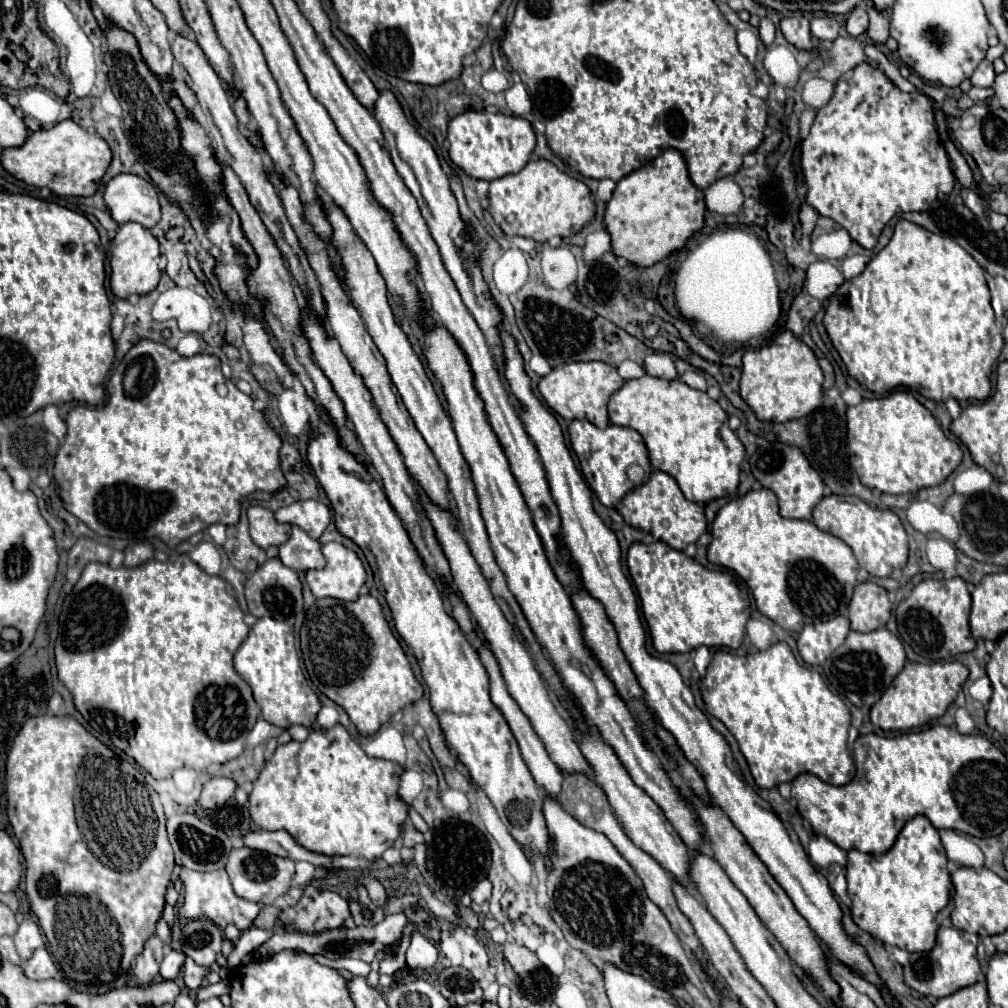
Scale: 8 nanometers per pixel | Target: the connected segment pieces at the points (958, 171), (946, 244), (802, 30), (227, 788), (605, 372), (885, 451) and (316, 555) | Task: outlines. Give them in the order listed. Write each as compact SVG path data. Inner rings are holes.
M950 139L944 142L945 149L951 161L952 171L956 179L965 188L972 187L973 184L973 174L968 166L964 156L957 149L954 142Z
M900 219L897 226L895 226L891 242L867 264L865 272L861 276L853 278L853 282L845 280L841 284L841 288L829 298L829 306L827 306L823 324L827 328L827 334L833 342L833 346L835 346L835 350L843 358L843 362L847 366L847 372L861 386L867 386L876 395L887 394L897 389L897 386L903 386L903 388L909 390L916 390L929 400L949 400L949 396L955 398L955 400L985 400L991 392L991 380L989 380L991 366L997 362L999 352L1003 348L1003 328L997 324L989 300L991 300L991 294L989 294L989 288L987 288L987 282L985 282L985 272L967 250L963 250L957 242L953 242L945 236L933 234L933 232L913 224L913 222Z
M803 14L781 18L779 28L781 28L781 32L789 44L803 48L803 50L815 48L813 40L811 40L811 32L809 32L809 20Z
M211 778L203 790L201 790L201 796L199 796L199 804L203 808L215 808L215 806L221 806L225 804L233 794L235 794L235 788L237 784L231 780L231 778Z
M573 362L553 368L547 376L543 376L539 392L547 406L565 420L589 420L591 424L597 424L597 428L607 428L607 400L623 386L623 382L625 380L619 376L617 368L605 362Z
M901 390L847 408L847 440L851 466L861 484L887 494L939 486L963 460L959 444L943 434L933 414L913 394Z
M293 526L291 538L279 546L279 560L293 570L311 570L325 566L319 540L313 540L297 526Z

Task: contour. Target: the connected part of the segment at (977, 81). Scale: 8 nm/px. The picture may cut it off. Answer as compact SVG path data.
M983 60L975 74L971 76L971 82L973 86L979 86L979 88L991 88L993 82L995 82L995 70L993 70L993 64L989 60Z

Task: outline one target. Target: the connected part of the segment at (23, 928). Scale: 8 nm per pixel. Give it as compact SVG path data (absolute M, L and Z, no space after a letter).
M31 918L21 922L13 940L15 940L15 948L23 960L29 960L29 956L33 956L33 952L45 944L45 938L43 938L39 926Z

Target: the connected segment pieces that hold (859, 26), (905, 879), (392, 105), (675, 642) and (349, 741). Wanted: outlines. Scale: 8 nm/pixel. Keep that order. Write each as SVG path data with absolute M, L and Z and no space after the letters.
M855 6L855 8L851 10L851 14L849 14L849 18L847 18L847 24L845 24L847 32L849 32L851 36L859 36L859 34L863 34L863 32L867 30L867 26L869 26L867 12L863 10L863 6Z
M927 816L911 818L897 836L893 848L885 854L873 856L849 850L847 884L851 914L861 930L879 938L883 944L907 952L929 952L935 946L935 934L939 928L935 916L947 906L953 884L939 832Z
M381 90L379 92L379 98L375 102L375 108L373 108L373 114L381 126L381 132L385 136L385 142L387 142L387 148L389 148L389 154L391 154L391 160L397 168L397 172L401 174L401 178L405 180L407 188L411 190L411 194L417 198L419 202L419 208L423 212L423 218L427 220L429 228L431 228L431 234L441 250L441 258L443 258L443 264L447 268L447 272L451 274L465 306L469 308L469 312L475 316L479 328L483 330L491 350L493 350L493 356L495 356L495 362L497 362L497 368L501 372L501 342L499 342L499 332L497 332L497 324L501 322L501 312L493 300L493 296L489 294L489 288L481 276L481 268L475 264L475 258L473 258L473 242L467 240L467 236L463 236L465 232L465 224L463 224L463 218L459 214L459 208L457 208L457 202L455 202L455 196L451 194L449 190L449 180L439 164L439 158L433 150L433 146L417 132L417 128L405 118L403 114L403 108L399 104L399 100L395 98L395 94L391 90Z
M635 542L629 548L627 554L627 566L631 572L631 580L637 588L643 616L647 620L653 646L657 652L691 652L699 646L727 646L727 648L739 648L745 636L745 624L751 616L749 602L741 596L733 576L723 570L709 570L701 566L697 560L685 556L683 552L667 546L665 542L653 542L653 544L641 544Z
M337 724L331 730L311 730L309 738L305 742L295 742L291 740L289 744L283 744L277 748L277 752L271 756L271 760L267 760L265 768L261 770L259 778L253 784L253 790L249 794L249 812L253 822L263 828L263 830L287 830L303 848L317 852L317 854L325 854L325 856L363 856L369 860L377 860L381 858L381 854L391 848L395 844L395 840L401 836L401 824L407 820L407 802L401 800L399 796L399 778L403 774L403 768L395 762L387 762L387 760L377 760L377 758L369 758L363 748L349 736L349 732Z

